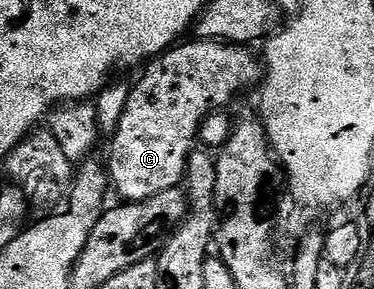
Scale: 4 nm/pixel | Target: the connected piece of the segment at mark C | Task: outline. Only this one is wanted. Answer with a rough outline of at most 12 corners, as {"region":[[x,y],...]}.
{"region":[[183,41],[130,87],[119,199],[181,187],[202,121],[257,83],[242,44]]}

